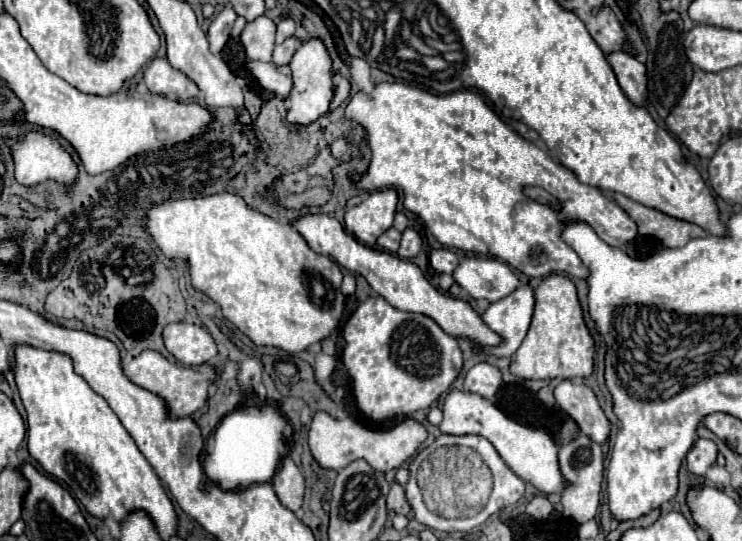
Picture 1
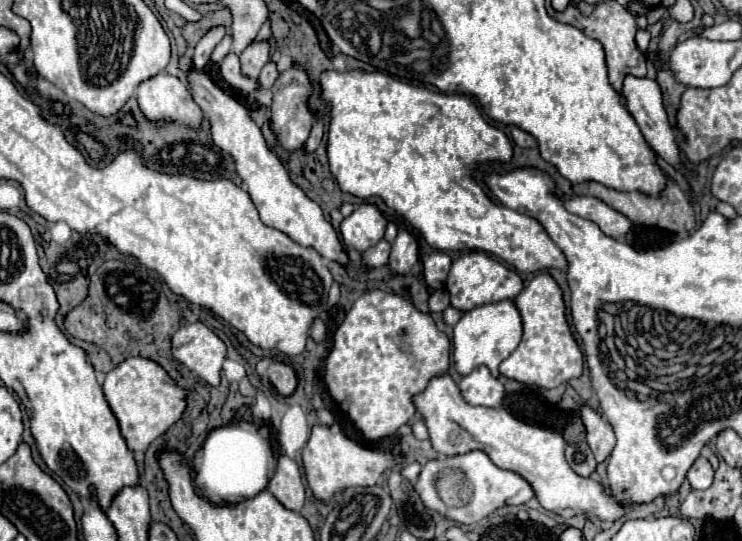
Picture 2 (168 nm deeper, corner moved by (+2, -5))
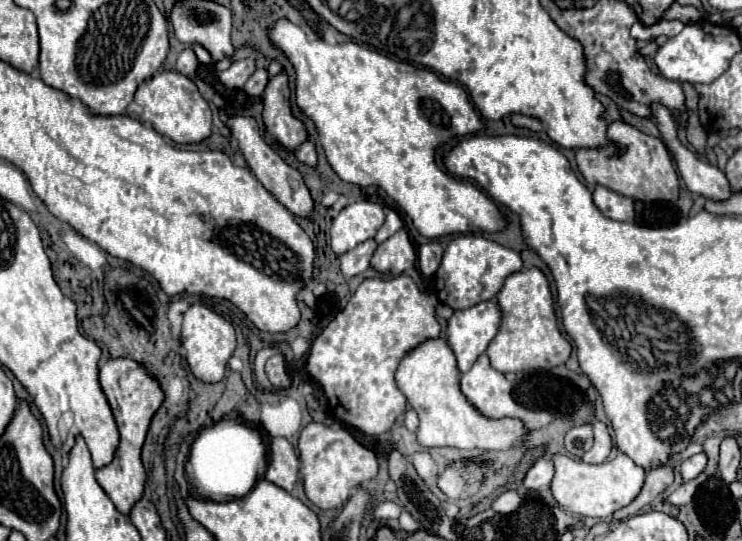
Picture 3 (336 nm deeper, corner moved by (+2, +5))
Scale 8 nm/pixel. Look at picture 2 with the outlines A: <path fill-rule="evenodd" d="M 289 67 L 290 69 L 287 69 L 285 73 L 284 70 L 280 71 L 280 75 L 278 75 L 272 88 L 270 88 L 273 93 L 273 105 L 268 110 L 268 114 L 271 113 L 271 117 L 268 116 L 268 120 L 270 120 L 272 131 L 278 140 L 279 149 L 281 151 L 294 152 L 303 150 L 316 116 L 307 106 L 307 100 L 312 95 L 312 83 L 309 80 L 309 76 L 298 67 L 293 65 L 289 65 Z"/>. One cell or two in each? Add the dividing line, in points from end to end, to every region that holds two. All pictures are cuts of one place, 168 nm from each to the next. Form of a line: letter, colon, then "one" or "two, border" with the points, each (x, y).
A: one

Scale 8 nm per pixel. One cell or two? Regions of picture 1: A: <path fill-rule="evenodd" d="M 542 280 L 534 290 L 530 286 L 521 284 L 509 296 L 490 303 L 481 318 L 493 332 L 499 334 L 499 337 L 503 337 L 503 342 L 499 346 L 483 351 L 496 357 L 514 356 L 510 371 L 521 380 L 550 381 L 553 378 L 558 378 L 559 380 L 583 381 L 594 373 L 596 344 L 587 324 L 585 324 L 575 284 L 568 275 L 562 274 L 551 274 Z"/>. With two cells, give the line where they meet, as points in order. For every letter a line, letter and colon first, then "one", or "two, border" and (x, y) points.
A: two, border (534, 290), (534, 307), (530, 323), (522, 341), (514, 351), (514, 355)

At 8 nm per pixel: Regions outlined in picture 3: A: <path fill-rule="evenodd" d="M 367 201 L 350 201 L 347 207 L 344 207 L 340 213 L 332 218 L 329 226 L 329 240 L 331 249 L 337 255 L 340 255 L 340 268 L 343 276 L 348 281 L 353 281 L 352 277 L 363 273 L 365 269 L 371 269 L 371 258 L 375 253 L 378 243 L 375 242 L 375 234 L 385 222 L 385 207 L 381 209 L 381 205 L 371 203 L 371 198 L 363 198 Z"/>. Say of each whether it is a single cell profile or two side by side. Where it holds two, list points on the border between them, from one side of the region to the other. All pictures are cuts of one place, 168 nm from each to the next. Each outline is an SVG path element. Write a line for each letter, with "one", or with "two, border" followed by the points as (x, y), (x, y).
A: two, border (373, 238), (363, 240), (340, 255)

